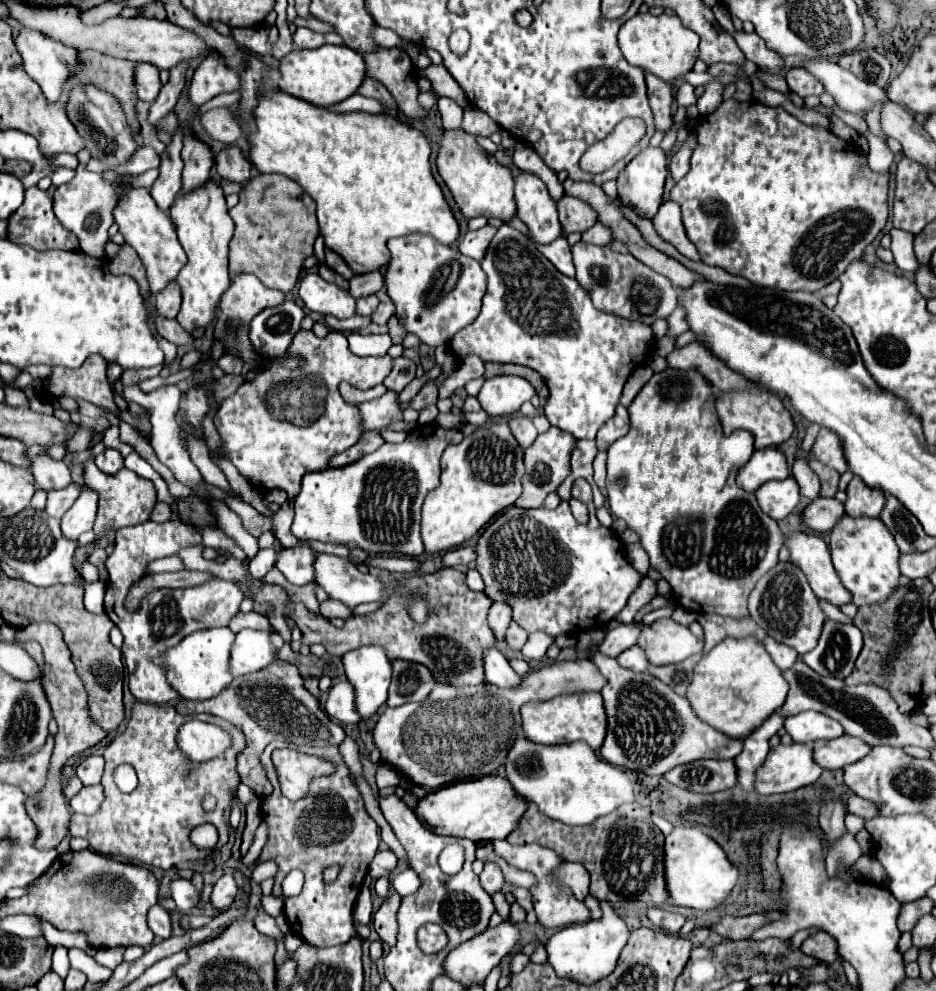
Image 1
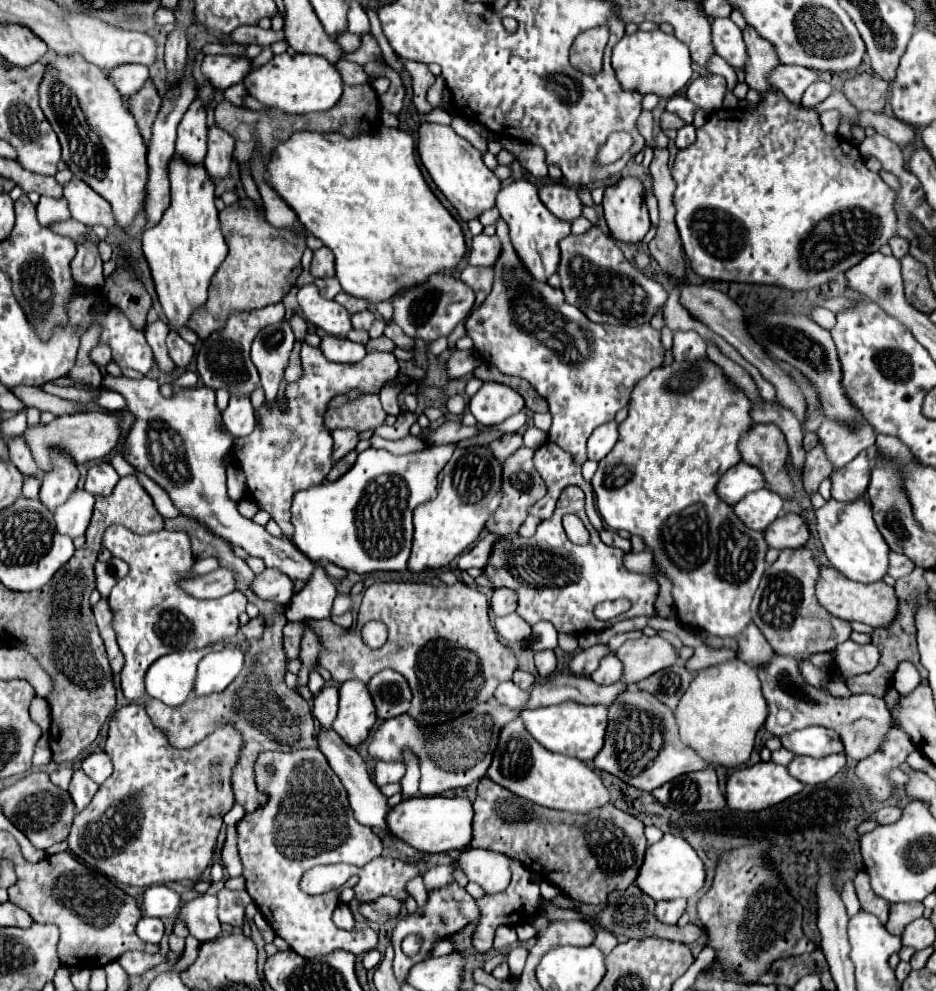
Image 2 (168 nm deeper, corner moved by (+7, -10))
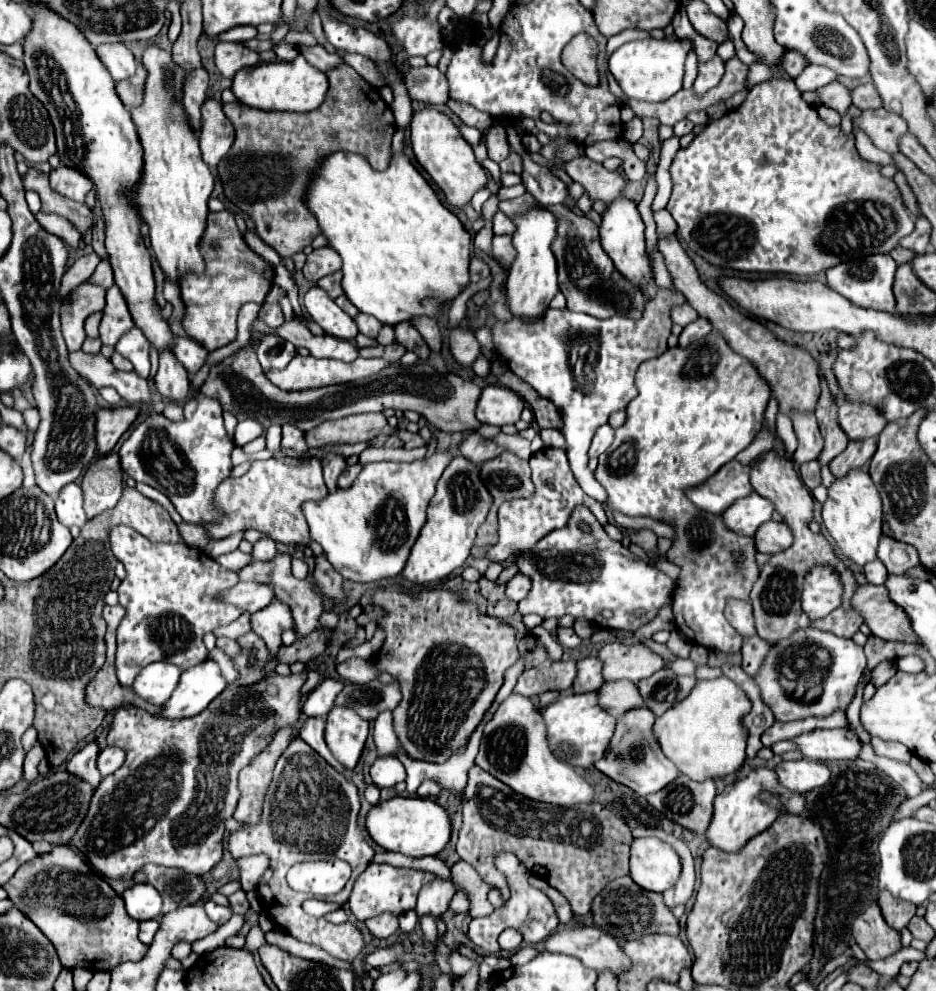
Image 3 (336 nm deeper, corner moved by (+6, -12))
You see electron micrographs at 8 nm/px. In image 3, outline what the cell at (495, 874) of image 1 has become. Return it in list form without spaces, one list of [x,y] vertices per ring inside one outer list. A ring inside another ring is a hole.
[[[510,852],[498,854],[495,857],[495,866],[506,876],[506,882],[508,882],[508,888],[510,888],[510,900],[502,908],[494,910],[492,914],[488,914],[484,918],[474,918],[470,922],[470,930],[468,930],[470,940],[476,946],[480,946],[482,950],[486,950],[488,954],[496,954],[498,952],[498,936],[506,928],[520,930],[528,944],[538,944],[538,942],[546,940],[558,928],[558,918],[556,918],[554,906],[548,900],[548,896],[544,892],[536,890],[534,886],[530,886],[528,870],[522,866],[522,862],[514,854]]]

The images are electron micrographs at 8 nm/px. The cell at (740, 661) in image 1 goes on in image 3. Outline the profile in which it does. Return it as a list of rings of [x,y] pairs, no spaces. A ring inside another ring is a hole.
[[[722,676],[718,680],[700,680],[688,698],[684,698],[680,704],[672,706],[660,718],[656,718],[654,736],[658,738],[658,744],[662,746],[662,754],[666,754],[666,758],[672,758],[680,774],[696,782],[698,780],[704,782],[706,778],[722,778],[722,776],[738,772],[742,762],[746,760],[744,750],[746,750],[748,730],[742,724],[742,718],[750,712],[750,708],[752,708],[752,702],[748,700],[746,692],[742,692],[730,678]]]

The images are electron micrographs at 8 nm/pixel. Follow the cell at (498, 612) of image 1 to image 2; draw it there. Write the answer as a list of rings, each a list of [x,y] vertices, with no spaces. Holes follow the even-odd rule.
[[[497,588],[493,592],[493,598],[491,598],[491,610],[495,616],[507,616],[511,612],[515,612],[517,608],[517,596],[513,590],[509,588]]]

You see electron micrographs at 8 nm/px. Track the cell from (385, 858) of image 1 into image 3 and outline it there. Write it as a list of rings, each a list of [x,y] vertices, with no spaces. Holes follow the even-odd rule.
[[[370,864],[356,878],[354,890],[352,890],[350,900],[348,900],[348,906],[360,922],[366,922],[366,920],[370,920],[374,916],[380,916],[384,912],[400,916],[402,912],[412,910],[416,906],[416,896],[420,892],[420,888],[426,882],[432,882],[434,878],[436,878],[436,874],[416,870],[416,868],[398,868],[398,866],[390,866],[390,864]]]

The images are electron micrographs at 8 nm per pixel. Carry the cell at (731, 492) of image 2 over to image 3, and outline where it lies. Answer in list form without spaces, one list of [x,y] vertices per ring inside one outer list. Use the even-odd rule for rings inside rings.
[[[728,462],[714,474],[702,482],[702,486],[694,486],[694,490],[686,490],[690,502],[710,514],[722,514],[732,502],[752,492],[750,486],[750,468],[742,466],[740,462]],[[730,470],[736,470],[736,476],[730,478]]]

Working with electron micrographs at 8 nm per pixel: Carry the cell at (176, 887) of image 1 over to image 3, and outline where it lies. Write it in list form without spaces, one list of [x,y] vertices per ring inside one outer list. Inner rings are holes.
[[[134,884],[126,888],[122,894],[122,900],[126,904],[128,916],[132,916],[138,922],[152,920],[162,910],[162,898],[158,890],[154,890],[154,886],[150,884]]]

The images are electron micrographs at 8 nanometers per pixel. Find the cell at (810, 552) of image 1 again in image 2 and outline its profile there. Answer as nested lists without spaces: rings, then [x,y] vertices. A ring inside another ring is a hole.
[[[821,568],[821,572],[819,572],[817,600],[827,612],[831,612],[837,618],[857,620],[857,622],[869,624],[873,628],[889,624],[897,614],[897,598],[895,598],[895,592],[893,592],[891,586],[887,586],[885,582],[857,584],[857,582],[851,582],[851,580],[839,576],[839,572],[829,570],[829,568]]]

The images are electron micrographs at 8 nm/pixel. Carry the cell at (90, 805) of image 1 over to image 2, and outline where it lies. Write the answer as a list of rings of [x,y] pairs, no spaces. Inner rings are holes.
[[[75,770],[75,772],[73,772],[73,780],[71,780],[71,784],[69,784],[69,794],[71,794],[71,798],[73,798],[73,804],[75,804],[77,812],[81,812],[81,810],[87,808],[87,804],[89,804],[91,798],[95,796],[97,788],[99,788],[99,786],[97,786],[93,780],[89,780],[89,778],[83,774],[83,770]]]

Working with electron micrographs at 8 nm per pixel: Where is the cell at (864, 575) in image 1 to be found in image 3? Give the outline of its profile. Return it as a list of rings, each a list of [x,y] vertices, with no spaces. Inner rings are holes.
[[[864,466],[850,470],[850,474],[836,478],[834,484],[828,488],[828,498],[822,508],[824,526],[828,528],[830,536],[836,540],[836,546],[842,556],[850,558],[852,562],[864,566],[876,558],[878,540],[882,536],[882,500],[880,494]]]

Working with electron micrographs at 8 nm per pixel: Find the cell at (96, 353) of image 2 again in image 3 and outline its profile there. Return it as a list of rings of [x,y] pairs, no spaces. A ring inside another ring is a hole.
[[[112,286],[106,292],[106,308],[104,308],[104,318],[100,322],[102,344],[114,346],[118,342],[118,338],[124,332],[128,332],[132,326],[134,326],[134,322],[128,312],[126,300],[124,300],[122,292],[118,290],[118,286]]]

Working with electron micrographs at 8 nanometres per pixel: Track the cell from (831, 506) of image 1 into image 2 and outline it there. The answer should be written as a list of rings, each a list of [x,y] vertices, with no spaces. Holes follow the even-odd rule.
[[[785,514],[779,516],[765,532],[765,540],[771,548],[785,550],[785,548],[803,548],[809,540],[809,524],[799,514]]]

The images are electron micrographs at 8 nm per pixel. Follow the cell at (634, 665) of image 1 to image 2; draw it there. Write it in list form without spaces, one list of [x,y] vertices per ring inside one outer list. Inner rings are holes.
[[[609,654],[607,658],[601,660],[601,666],[591,674],[591,678],[597,684],[615,684],[621,680],[621,660],[617,660],[615,654]]]

